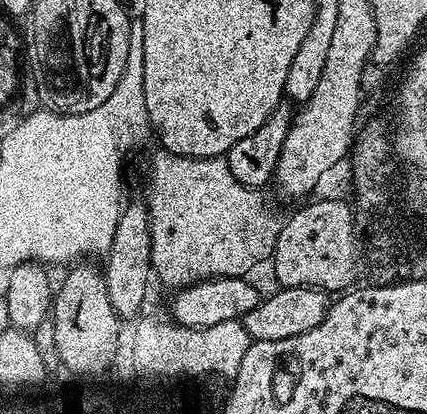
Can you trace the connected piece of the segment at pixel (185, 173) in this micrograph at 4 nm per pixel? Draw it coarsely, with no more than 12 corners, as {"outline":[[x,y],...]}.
{"outline":[[156,149],[151,268],[182,288],[274,255],[283,216],[226,157]]}

